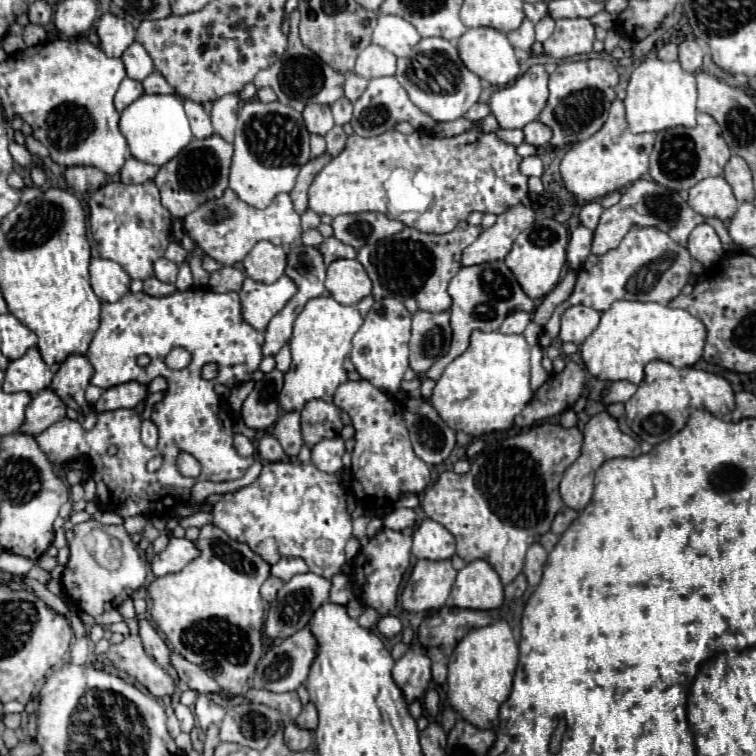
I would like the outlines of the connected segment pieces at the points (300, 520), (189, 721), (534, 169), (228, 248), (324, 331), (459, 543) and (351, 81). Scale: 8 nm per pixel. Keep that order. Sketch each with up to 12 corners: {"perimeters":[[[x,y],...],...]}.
{"perimeters":[[[266,462],[212,514],[268,564],[332,578],[352,518],[336,474]],[[176,706],[182,732],[190,734],[196,720],[188,706]],[[538,156],[522,158],[524,176],[542,176],[542,160]],[[230,188],[186,214],[184,232],[218,264],[302,236],[288,194],[268,208]],[[308,300],[288,342],[280,406],[332,402],[362,316]],[[544,422],[446,470],[424,512],[504,584],[564,506],[582,432]],[[346,74],[346,98],[356,102],[366,90],[368,80],[358,74]]]}

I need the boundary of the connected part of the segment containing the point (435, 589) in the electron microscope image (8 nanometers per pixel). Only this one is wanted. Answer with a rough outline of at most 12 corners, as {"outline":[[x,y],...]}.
{"outline":[[418,560],[402,590],[408,612],[446,604],[450,560]]}

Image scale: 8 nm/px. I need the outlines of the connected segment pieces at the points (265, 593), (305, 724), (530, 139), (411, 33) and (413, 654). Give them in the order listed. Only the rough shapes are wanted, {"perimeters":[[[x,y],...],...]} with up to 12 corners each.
{"perimeters":[[[270,576],[260,588],[260,596],[266,602],[276,598],[276,592],[284,584]],[[306,704],[294,720],[298,728],[314,730],[318,712],[314,704]],[[538,120],[522,128],[524,142],[546,146],[550,128]],[[380,14],[372,42],[408,56],[420,34],[404,18]],[[410,644],[392,678],[406,702],[422,698],[430,684],[430,658]]]}

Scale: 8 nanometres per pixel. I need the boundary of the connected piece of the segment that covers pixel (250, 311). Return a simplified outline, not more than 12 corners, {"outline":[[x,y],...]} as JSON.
{"outline":[[288,276],[274,284],[246,278],[242,318],[264,332],[294,294]]}

